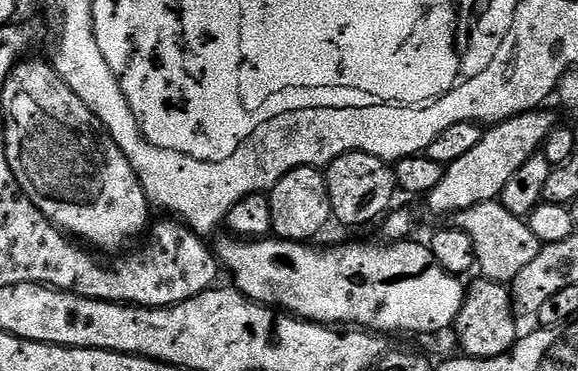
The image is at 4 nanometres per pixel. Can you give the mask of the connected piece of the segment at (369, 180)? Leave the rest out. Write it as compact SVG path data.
M345 153L325 166L324 172L330 212L335 222L339 221L342 225L366 225L369 221L377 222L391 208L389 205L396 194L394 171L379 157L367 153Z

